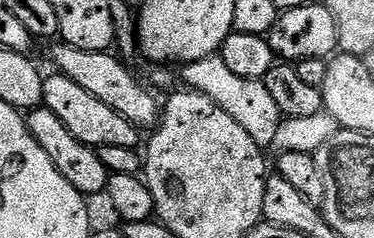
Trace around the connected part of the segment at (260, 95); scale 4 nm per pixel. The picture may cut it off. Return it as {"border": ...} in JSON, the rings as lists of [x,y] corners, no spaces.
{"border":[[[221,55],[205,57],[199,61],[187,61],[181,69],[181,84],[185,88],[195,89],[208,95],[208,99],[212,99],[216,107],[228,111],[228,115],[232,115],[232,119],[236,119],[236,123],[240,123],[240,127],[244,127],[244,131],[252,135],[252,139],[259,147],[272,145],[283,115],[280,107],[276,107],[272,94],[268,92],[265,80],[244,79],[241,75],[236,75],[225,65]]]}

